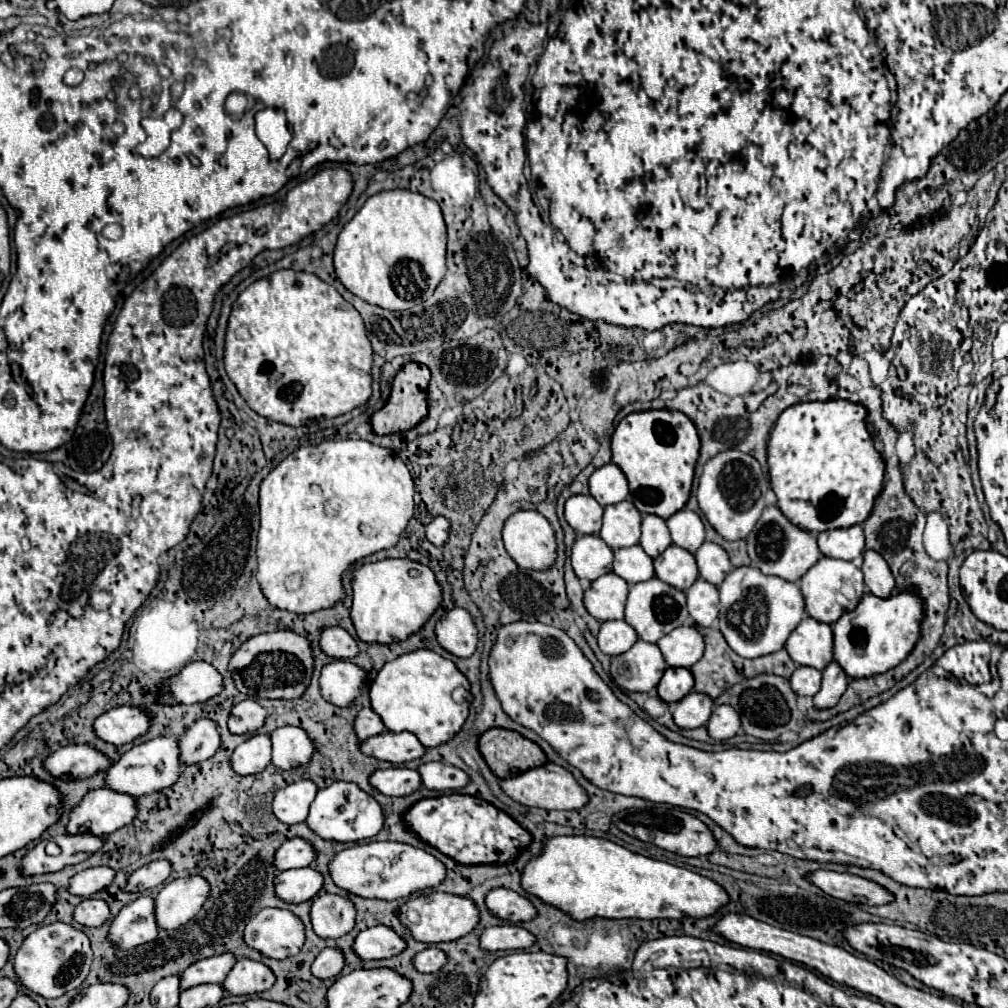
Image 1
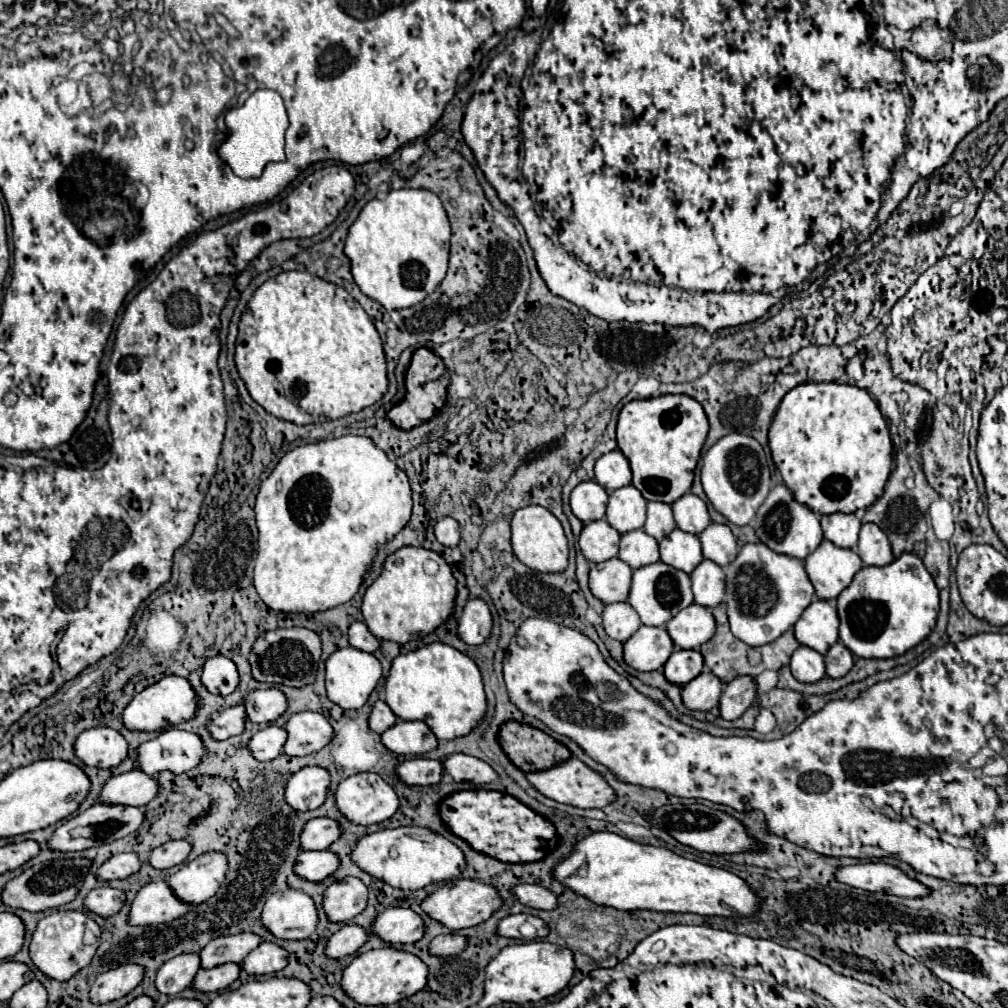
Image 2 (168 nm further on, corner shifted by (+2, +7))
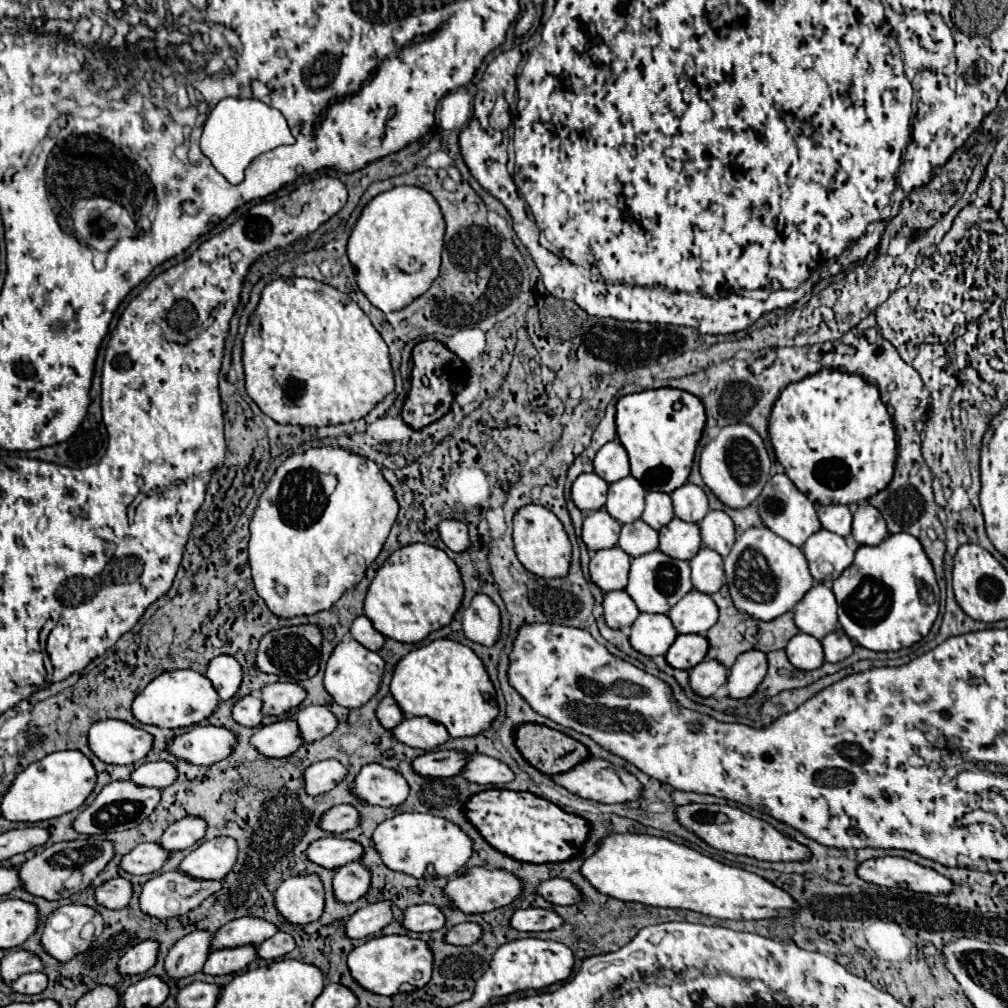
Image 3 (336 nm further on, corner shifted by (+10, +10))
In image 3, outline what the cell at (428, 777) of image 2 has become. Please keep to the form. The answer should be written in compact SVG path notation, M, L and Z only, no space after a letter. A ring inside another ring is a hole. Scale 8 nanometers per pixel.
M432 751L414 759L416 773L424 777L452 777L460 775L468 763L466 751Z

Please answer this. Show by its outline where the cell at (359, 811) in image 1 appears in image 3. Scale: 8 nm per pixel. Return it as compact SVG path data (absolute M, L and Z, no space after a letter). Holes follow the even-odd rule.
M370 763L358 773L354 781L354 793L372 805L394 807L406 801L408 783L400 771Z

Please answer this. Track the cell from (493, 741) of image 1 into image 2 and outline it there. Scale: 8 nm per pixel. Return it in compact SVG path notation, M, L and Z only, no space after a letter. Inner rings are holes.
M504 722L498 730L498 742L510 762L522 772L546 770L570 758L566 746L522 722Z

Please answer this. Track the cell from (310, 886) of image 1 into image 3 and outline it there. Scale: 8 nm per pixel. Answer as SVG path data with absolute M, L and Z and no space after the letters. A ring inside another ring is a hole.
M330 835L330 837L314 841L308 847L306 855L310 861L314 861L326 869L338 869L342 865L348 865L350 861L360 859L364 855L364 847L358 841Z

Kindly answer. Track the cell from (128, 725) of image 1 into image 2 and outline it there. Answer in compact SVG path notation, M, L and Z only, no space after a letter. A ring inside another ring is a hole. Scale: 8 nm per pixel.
M166 676L160 682L148 686L132 698L132 702L122 712L122 722L128 730L164 730L190 720L196 710L196 694L190 684L180 676Z

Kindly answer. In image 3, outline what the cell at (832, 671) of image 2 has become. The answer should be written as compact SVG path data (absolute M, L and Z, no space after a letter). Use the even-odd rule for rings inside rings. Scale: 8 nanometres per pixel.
M836 629L836 631L828 633L828 637L822 639L822 647L824 647L824 655L826 655L824 659L830 663L836 663L836 661L842 661L848 655L852 655L854 643L842 629Z

